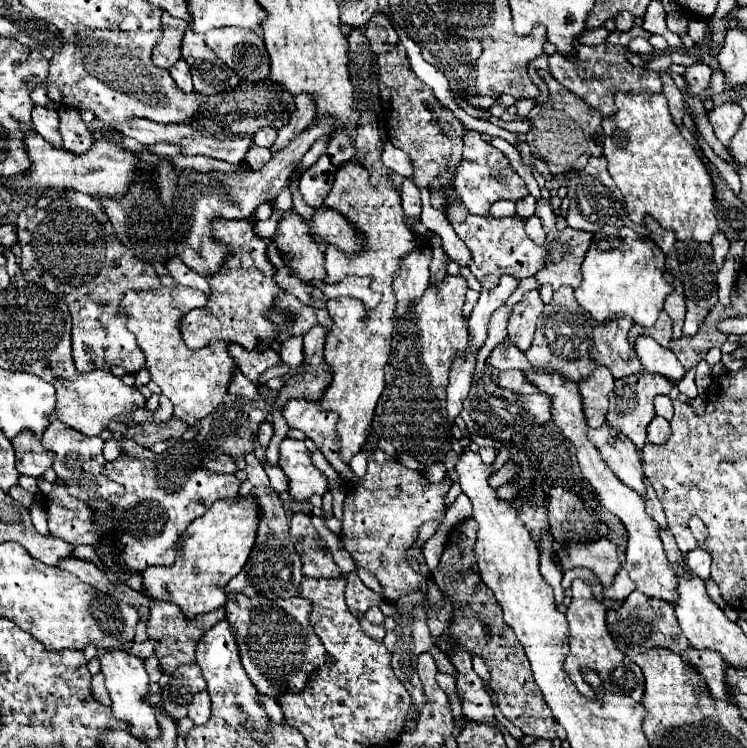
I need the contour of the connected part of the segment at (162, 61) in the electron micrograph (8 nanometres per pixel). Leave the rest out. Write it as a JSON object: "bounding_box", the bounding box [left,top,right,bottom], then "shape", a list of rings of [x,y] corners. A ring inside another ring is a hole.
{"bounding_box":[151,12,187,68],"shape":[[[161,12],[161,36],[151,56],[155,66],[171,68],[181,58],[179,48],[181,48],[181,38],[185,28],[187,28],[185,20],[173,18],[169,12]]]}

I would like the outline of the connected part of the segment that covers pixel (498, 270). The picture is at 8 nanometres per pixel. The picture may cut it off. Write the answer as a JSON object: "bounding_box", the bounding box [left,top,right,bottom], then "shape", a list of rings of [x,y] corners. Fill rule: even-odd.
{"bounding_box":[447,204,547,290],"shape":[[[451,204],[447,208],[447,218],[453,230],[457,232],[457,236],[471,250],[473,262],[469,270],[473,272],[473,276],[481,282],[485,290],[495,288],[501,276],[505,274],[517,274],[517,278],[521,280],[527,276],[535,276],[545,266],[547,250],[543,246],[537,246],[533,240],[529,240],[529,236],[523,230],[523,222],[517,216],[495,220],[491,218],[491,214],[475,216],[475,214],[469,214],[463,204]]]}

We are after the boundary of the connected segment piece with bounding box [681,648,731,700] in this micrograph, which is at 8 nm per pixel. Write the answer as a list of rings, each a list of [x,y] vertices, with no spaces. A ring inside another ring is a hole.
[[[687,648],[685,652],[681,652],[681,656],[683,656],[685,664],[695,666],[703,674],[703,678],[709,686],[709,692],[715,694],[715,698],[721,698],[721,700],[731,698],[731,694],[727,692],[727,676],[725,676],[727,662],[723,656],[719,656],[719,652]]]

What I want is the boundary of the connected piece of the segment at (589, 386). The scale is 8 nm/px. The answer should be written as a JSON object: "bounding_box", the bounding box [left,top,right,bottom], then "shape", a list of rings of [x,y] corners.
{"bounding_box":[579,368,615,428],"shape":[[[597,368],[587,380],[581,380],[579,392],[583,398],[583,408],[587,424],[591,428],[601,428],[607,414],[607,396],[613,392],[615,378],[607,368]]]}

